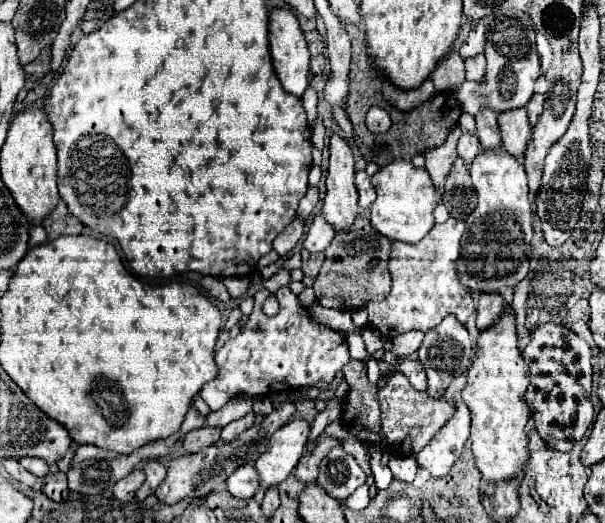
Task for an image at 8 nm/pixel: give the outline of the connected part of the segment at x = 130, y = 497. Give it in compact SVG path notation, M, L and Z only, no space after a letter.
M136 469L136 471L132 471L128 477L116 481L112 493L114 493L114 497L116 497L118 501L130 503L130 501L134 501L134 493L138 491L138 487L140 487L142 483L144 483L144 471Z

